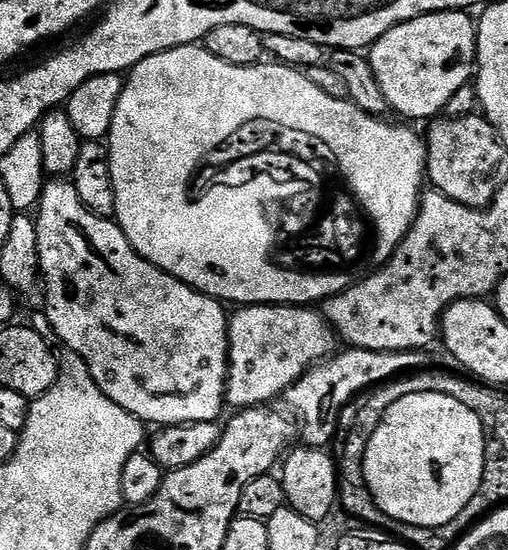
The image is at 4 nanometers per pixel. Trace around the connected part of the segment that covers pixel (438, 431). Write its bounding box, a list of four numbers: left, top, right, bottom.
[364,390,486,528]

